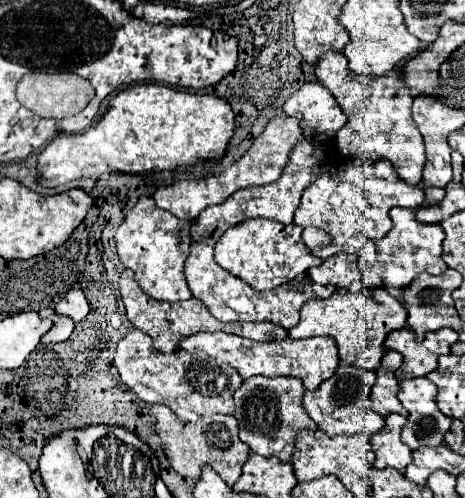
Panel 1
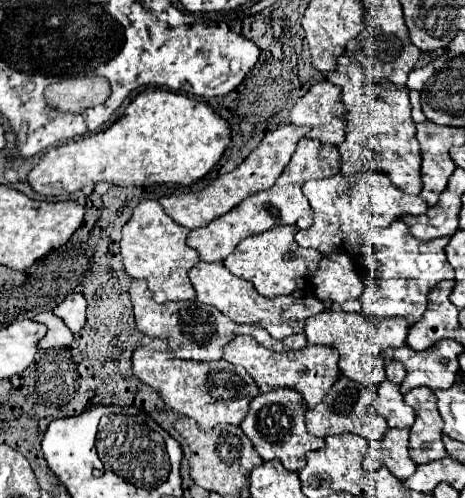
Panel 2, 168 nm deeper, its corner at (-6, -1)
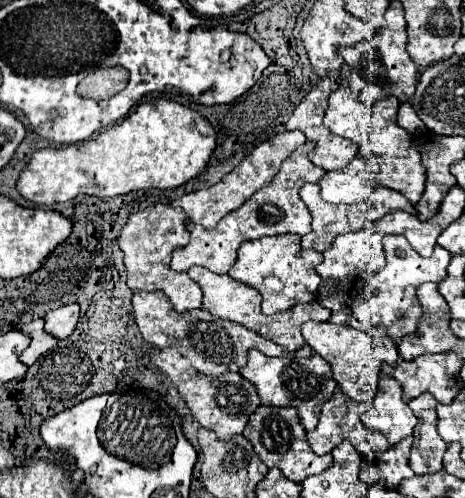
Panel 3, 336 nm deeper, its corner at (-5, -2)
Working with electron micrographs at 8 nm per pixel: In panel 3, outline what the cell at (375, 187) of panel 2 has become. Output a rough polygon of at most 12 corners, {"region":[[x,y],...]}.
{"region":[[320,184],[300,190],[312,214],[302,248],[326,252],[388,212],[418,214],[400,192],[374,188],[368,200],[334,206]]}

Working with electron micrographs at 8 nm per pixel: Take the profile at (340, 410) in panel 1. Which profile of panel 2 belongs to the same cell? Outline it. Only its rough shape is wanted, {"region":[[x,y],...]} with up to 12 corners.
{"region":[[341,377],[305,413],[315,437],[355,433],[383,439],[371,403],[377,387]]}

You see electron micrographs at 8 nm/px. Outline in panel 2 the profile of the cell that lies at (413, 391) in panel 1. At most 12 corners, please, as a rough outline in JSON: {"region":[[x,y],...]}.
{"region":[[435,393],[405,395],[415,409],[409,455],[417,465],[443,459],[443,421]]}

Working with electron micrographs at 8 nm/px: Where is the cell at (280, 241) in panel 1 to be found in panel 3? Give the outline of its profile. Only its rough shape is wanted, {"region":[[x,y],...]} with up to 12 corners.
{"region":[[298,234],[244,242],[228,276],[274,314],[316,298],[322,254]]}

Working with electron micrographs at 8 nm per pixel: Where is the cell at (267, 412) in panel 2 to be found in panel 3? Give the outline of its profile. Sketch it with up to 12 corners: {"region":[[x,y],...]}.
{"region":[[258,406],[242,432],[268,468],[292,482],[318,474],[296,408]]}

